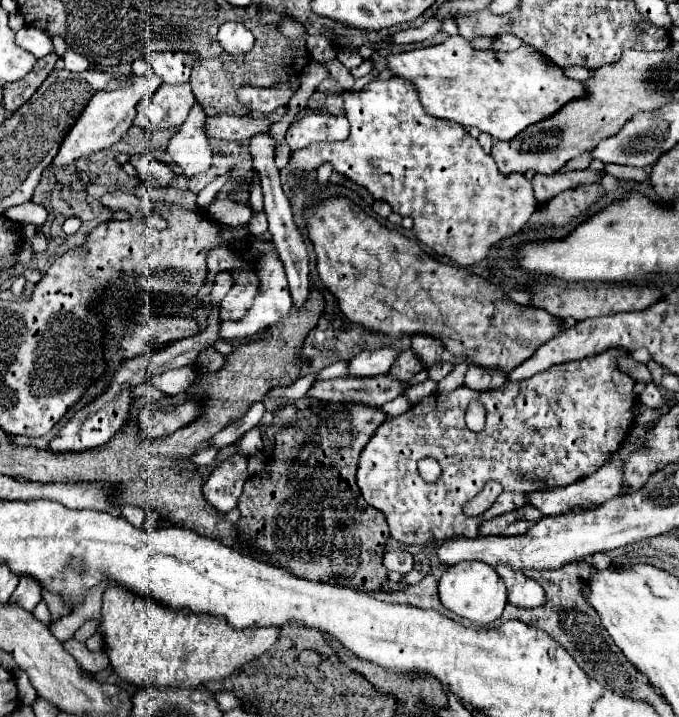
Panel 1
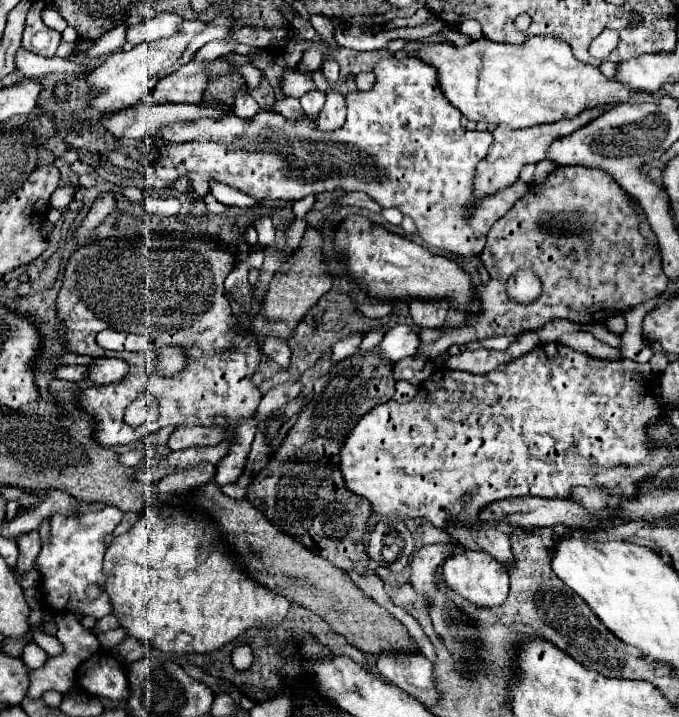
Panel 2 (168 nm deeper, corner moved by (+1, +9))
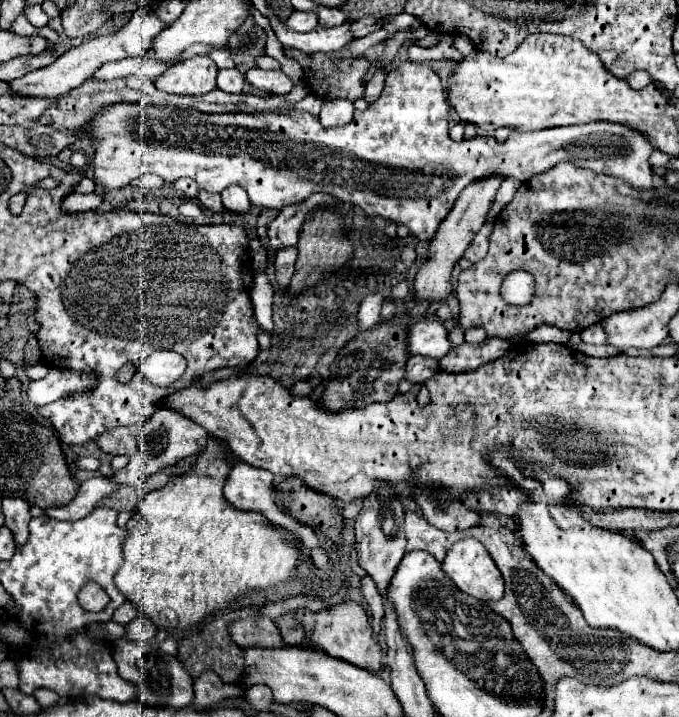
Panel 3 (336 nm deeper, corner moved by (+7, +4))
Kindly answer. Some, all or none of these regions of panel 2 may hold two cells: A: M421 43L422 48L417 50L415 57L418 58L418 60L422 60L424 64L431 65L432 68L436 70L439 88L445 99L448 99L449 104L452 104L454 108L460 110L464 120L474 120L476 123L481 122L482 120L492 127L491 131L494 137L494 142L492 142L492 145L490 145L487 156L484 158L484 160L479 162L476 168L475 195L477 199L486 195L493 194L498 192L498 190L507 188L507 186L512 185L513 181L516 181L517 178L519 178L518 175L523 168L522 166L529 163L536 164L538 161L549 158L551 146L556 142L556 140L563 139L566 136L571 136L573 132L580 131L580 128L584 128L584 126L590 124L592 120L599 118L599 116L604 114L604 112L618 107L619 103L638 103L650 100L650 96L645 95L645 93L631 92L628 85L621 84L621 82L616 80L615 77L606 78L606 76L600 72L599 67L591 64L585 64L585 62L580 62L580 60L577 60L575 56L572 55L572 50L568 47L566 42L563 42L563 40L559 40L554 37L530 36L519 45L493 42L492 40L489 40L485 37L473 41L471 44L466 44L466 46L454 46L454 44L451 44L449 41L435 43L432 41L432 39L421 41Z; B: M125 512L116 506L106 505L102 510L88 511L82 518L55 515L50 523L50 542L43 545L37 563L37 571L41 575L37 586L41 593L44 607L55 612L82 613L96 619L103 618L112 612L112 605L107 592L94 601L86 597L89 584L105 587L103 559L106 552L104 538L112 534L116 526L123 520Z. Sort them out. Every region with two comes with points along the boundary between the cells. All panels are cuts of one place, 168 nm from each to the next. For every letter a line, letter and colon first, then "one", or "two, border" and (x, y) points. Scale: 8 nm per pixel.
A: two, border (618, 103), (584, 109), (573, 117), (548, 123), (520, 128), (500, 124), (492, 128)
B: one

